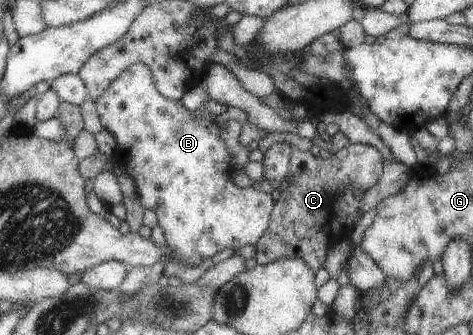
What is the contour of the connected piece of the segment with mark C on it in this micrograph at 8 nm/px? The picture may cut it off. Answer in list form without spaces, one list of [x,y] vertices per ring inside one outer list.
[[[352,143],[330,159],[314,157],[310,151],[292,149],[290,185],[281,192],[271,215],[267,234],[257,242],[254,259],[268,265],[278,259],[302,259],[312,271],[324,267],[327,252],[348,237],[360,217],[362,199],[383,178],[384,161],[379,149]]]

